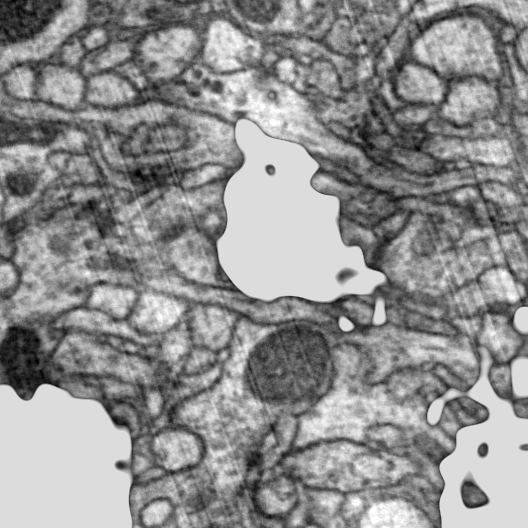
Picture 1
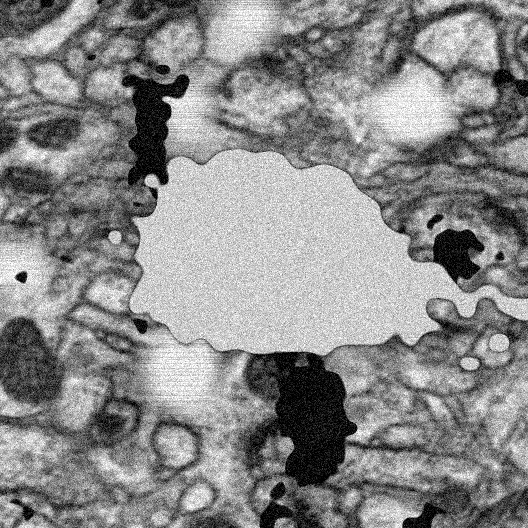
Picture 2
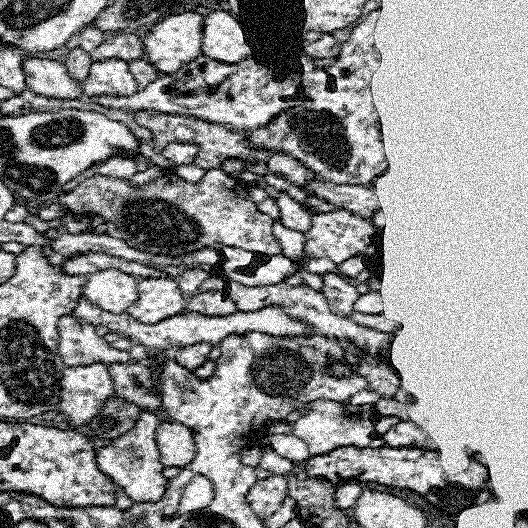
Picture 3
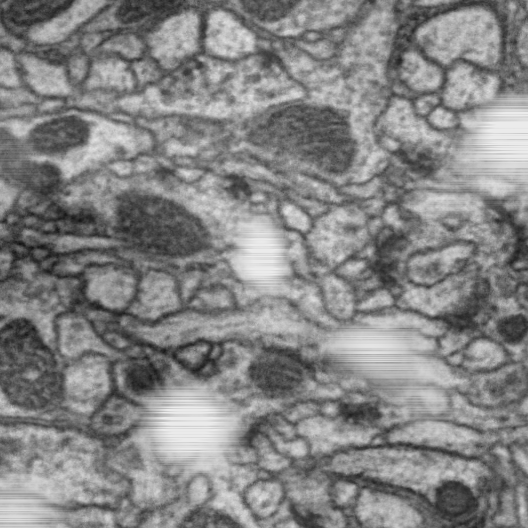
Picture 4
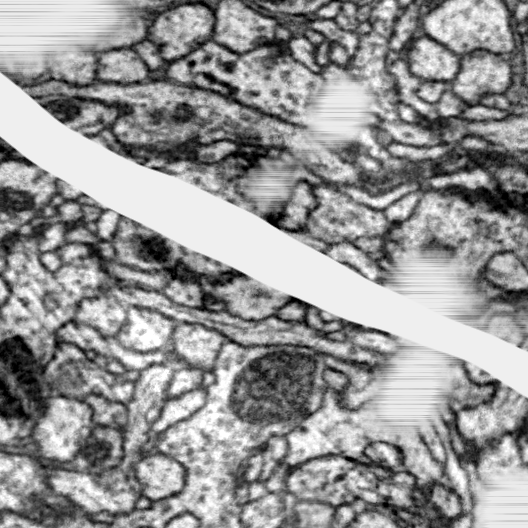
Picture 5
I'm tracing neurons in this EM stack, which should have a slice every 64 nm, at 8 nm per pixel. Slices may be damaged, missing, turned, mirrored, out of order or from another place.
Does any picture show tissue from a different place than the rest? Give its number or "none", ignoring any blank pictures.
none

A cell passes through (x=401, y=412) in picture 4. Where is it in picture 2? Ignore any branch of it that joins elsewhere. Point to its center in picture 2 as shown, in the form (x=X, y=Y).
(x=403, y=399)

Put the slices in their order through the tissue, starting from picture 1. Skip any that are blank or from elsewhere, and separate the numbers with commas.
1, 5, 2, 3, 4

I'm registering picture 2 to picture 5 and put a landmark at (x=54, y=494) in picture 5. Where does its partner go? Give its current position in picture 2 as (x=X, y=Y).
(x=69, y=468)

